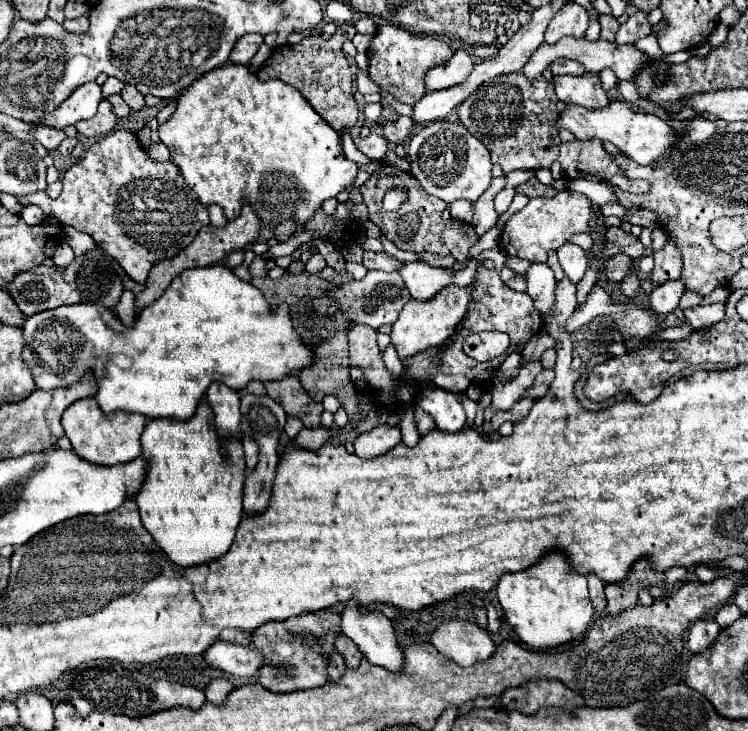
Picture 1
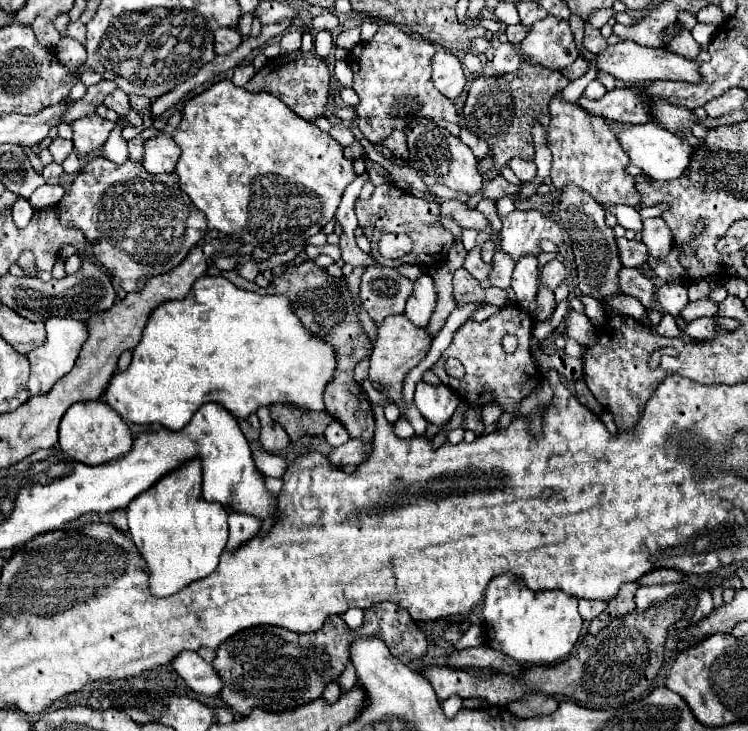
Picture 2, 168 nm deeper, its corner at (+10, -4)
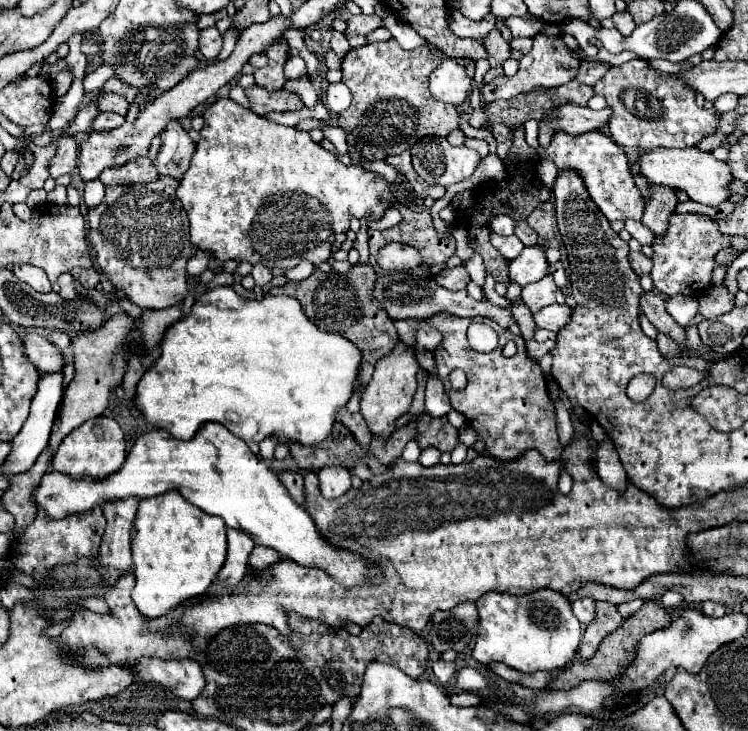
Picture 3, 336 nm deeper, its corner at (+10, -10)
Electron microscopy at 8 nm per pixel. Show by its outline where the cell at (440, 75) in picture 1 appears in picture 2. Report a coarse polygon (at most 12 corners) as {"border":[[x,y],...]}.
{"border":[[437,50],[431,60],[433,86],[449,100],[465,88],[459,58]]}

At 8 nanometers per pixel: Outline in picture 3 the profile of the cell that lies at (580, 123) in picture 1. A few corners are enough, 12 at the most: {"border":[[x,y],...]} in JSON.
{"border":[[653,148],[639,156],[651,182],[717,206],[731,170],[697,148]]}

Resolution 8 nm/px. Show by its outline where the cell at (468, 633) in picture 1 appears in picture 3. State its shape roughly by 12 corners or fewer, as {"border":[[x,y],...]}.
{"border":[[497,662],[487,666],[495,676],[531,690],[543,690],[551,672],[523,674]]}

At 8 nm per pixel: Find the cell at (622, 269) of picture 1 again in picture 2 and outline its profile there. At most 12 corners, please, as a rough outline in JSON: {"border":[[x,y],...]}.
{"border":[[621,268],[619,284],[647,310],[655,306],[655,284],[641,270]]}

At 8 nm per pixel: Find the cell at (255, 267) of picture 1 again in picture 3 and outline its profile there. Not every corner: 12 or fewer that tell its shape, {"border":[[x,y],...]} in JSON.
{"border":[[261,264],[253,266],[255,292],[273,278],[271,270]]}

